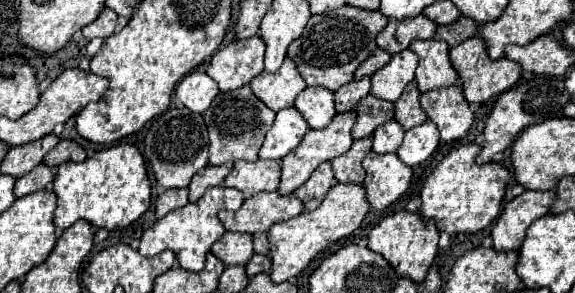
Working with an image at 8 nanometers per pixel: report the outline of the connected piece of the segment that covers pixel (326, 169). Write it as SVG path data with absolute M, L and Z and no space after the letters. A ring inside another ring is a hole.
M326 161L312 173L312 177L302 187L298 187L294 191L294 195L304 203L304 207L308 211L314 211L324 201L324 197L328 195L328 191L332 189L334 183L336 183L336 179L332 173L332 165Z

